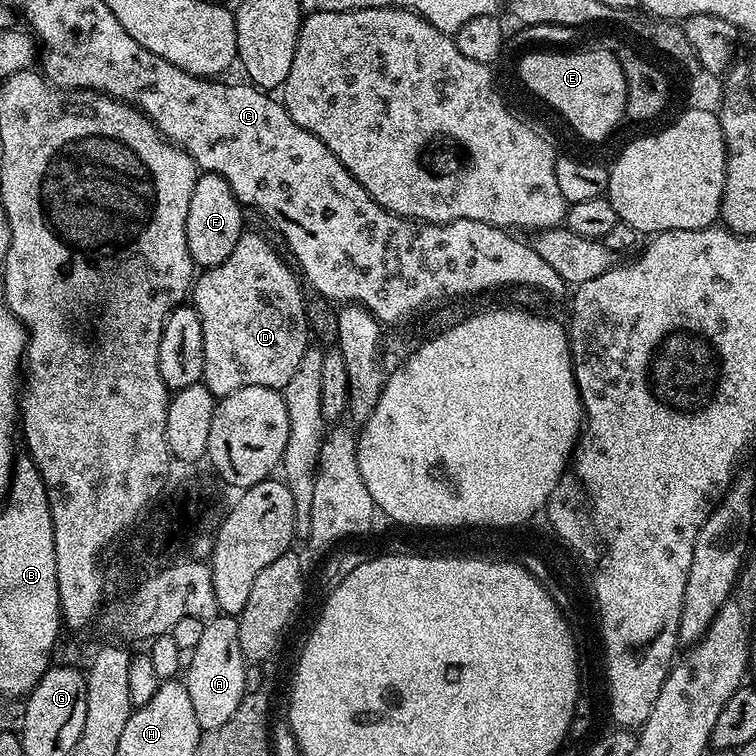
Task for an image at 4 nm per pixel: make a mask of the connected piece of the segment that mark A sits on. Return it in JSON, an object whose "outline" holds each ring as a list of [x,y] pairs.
{"outline":[[[217,615],[216,619],[207,621],[202,630],[202,638],[198,646],[186,660],[186,687],[190,694],[190,706],[194,706],[194,718],[198,726],[209,732],[226,722],[238,710],[244,690],[244,669],[246,661],[242,654],[242,646],[238,642],[239,619],[235,616]]]}

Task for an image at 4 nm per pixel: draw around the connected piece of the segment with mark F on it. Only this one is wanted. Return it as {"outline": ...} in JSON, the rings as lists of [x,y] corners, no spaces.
{"outline":[[[212,172],[197,175],[196,185],[190,198],[190,210],[186,214],[186,242],[188,253],[192,255],[193,265],[197,269],[207,270],[218,267],[234,254],[240,237],[245,235],[244,212],[232,187],[220,176]]]}

